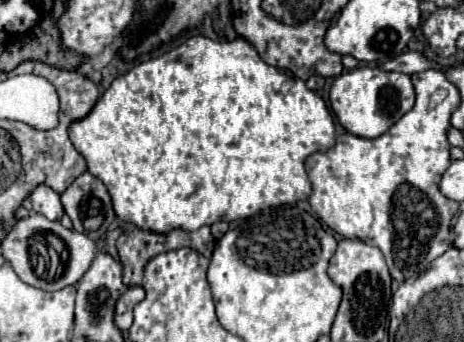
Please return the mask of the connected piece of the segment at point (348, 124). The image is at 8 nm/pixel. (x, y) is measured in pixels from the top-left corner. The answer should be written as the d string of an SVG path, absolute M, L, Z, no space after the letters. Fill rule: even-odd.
M355 68L337 76L329 90L331 110L335 112L339 124L361 138L377 138L387 132L405 112L413 108L415 92L411 78L401 72L383 72L379 68Z

